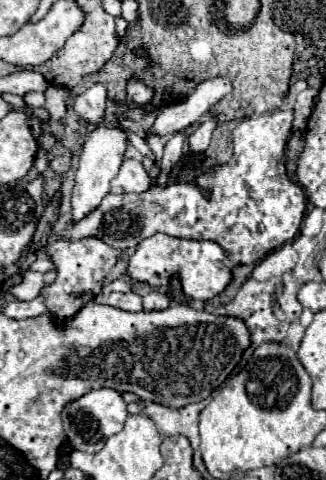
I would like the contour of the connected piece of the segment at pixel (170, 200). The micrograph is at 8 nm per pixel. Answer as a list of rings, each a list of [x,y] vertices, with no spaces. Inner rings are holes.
[[[292,109],[248,117],[232,131],[232,159],[200,175],[196,185],[176,183],[168,187],[154,185],[146,193],[108,193],[100,207],[84,219],[72,221],[58,237],[64,241],[98,237],[124,251],[154,233],[166,233],[180,239],[214,241],[226,251],[232,265],[256,263],[270,251],[292,241],[304,219],[304,191],[286,175],[286,145],[292,135],[292,121]],[[202,189],[208,189],[210,197],[204,197]]]

